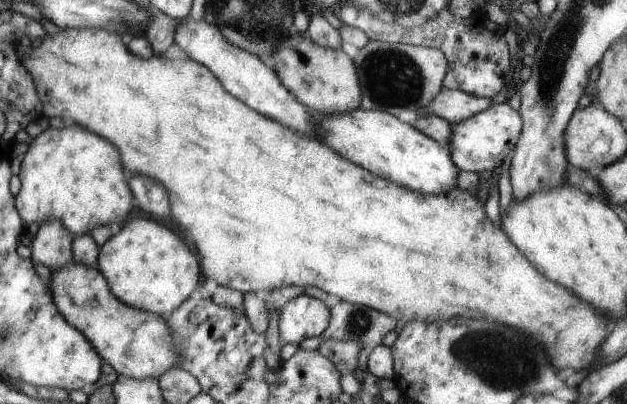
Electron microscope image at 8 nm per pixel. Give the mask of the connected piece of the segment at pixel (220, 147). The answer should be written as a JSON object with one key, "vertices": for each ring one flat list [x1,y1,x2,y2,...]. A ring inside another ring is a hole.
{"vertices":[[60,28,57,35,49,35,43,41,43,45,33,49,27,57,25,55,21,57,19,47,16,47,16,52,20,61,27,67,27,71,35,79,36,89,38,93,41,93,47,117,63,117,65,121,73,119,75,123,83,125,85,129,99,133,101,137,109,139,111,143,115,143,119,147,125,169,129,169,131,173,143,173,147,177,155,177,157,181,161,181,167,187,169,199,171,199,171,209,173,209,173,219,177,221,177,225,181,229,185,229,191,235,193,245,201,257,200,266,204,279,215,279,219,286,227,286,242,291,244,294,259,289,274,291,282,288,283,284,300,285,302,288,316,287,331,295,332,298,339,297,352,304,361,304,376,309,397,321,405,321,405,323,413,320,434,322,452,317,487,319,487,321,495,321,495,323,503,323,503,325,513,325,513,329,529,333,539,343,545,343,544,352,557,372,563,371,563,369,589,370,598,363,601,344,609,336,608,315,577,297,571,290,565,289,551,280,547,281,547,277,543,281,543,274,539,273,539,270,531,262,527,265,527,257,509,241,504,229,489,220,485,214,485,204,476,198,475,191,461,190,459,186,455,186,447,189,446,194,415,193,394,181,384,180,382,177,364,170,360,165,355,165,352,161,341,157,339,153,321,143,319,139,313,136,304,136,294,129,281,125,275,121,275,118,255,111,231,95,219,79,213,75,213,72,204,65,186,56,175,54,139,59,127,51,128,47,123,41,126,39,101,28],[217,239,219,239,219,249,213,247,213,241,217,241]]}

